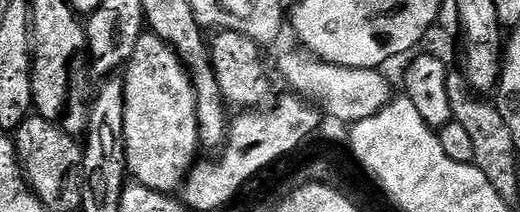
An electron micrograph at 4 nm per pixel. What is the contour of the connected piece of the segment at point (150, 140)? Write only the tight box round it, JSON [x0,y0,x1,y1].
[122,33,201,192]

